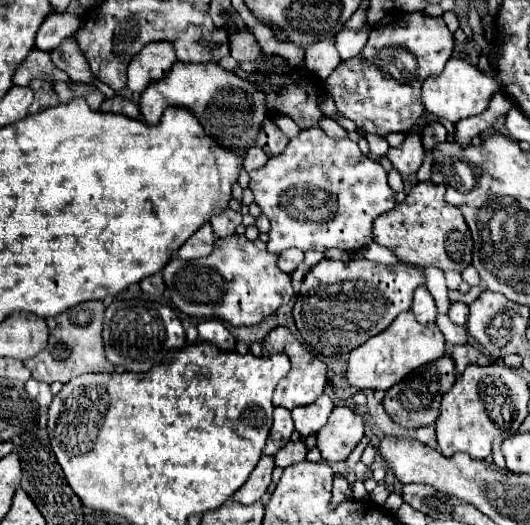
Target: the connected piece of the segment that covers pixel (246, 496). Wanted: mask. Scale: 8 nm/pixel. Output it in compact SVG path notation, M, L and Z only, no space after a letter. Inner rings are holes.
M261 457L257 467L253 469L249 481L231 497L233 501L241 505L253 505L255 501L261 499L261 495L267 491L271 483L271 471L273 471L273 457Z

